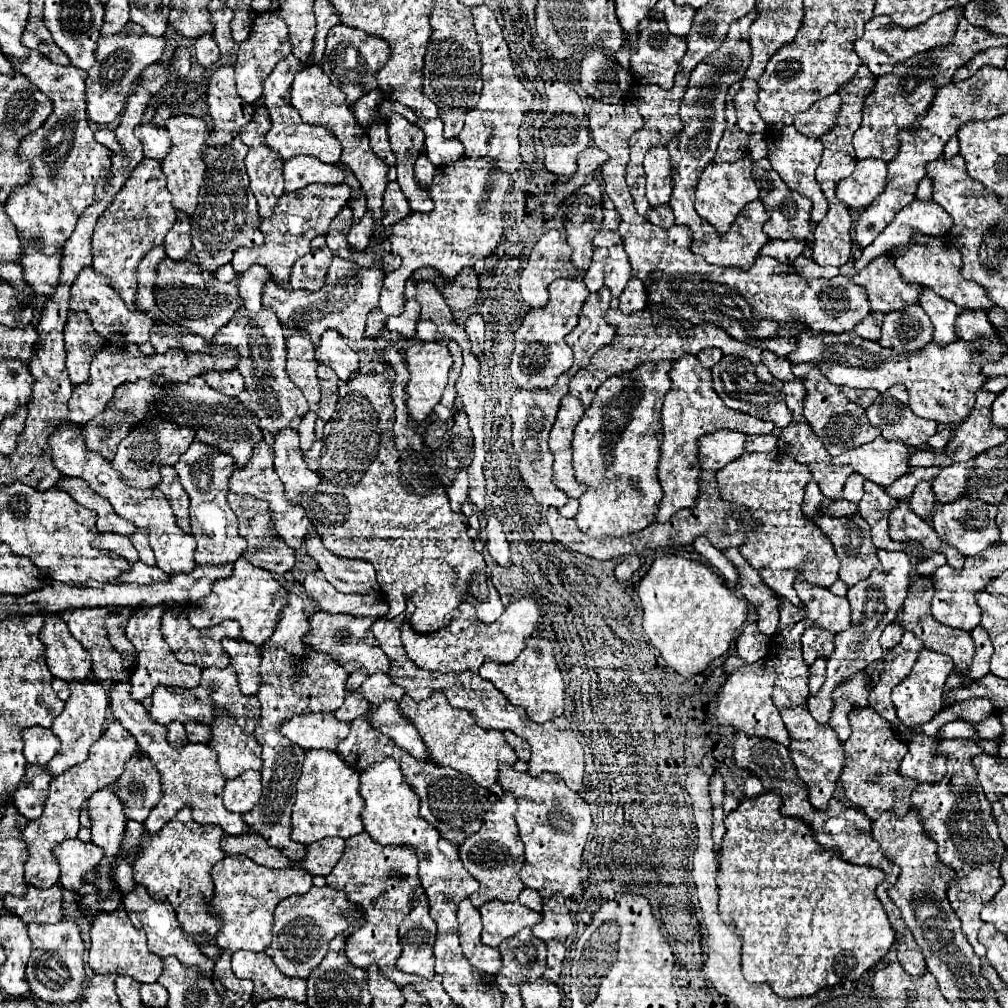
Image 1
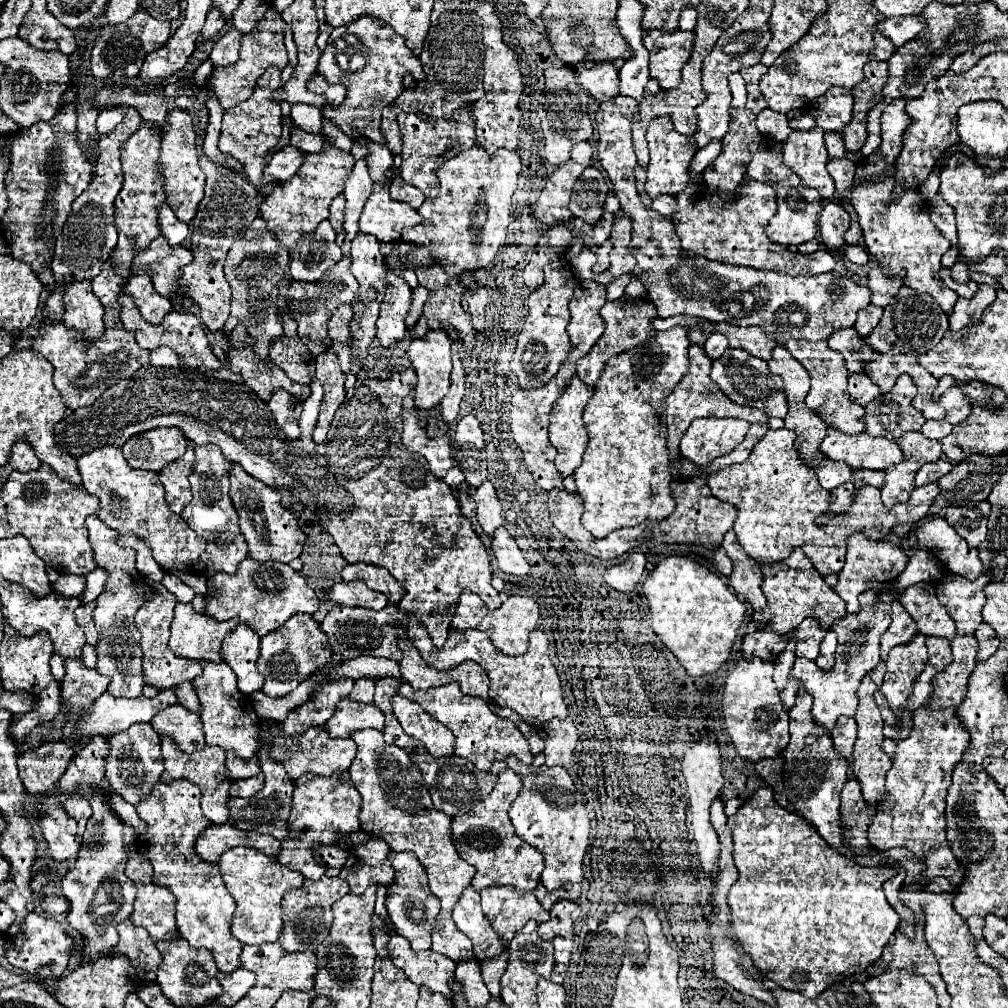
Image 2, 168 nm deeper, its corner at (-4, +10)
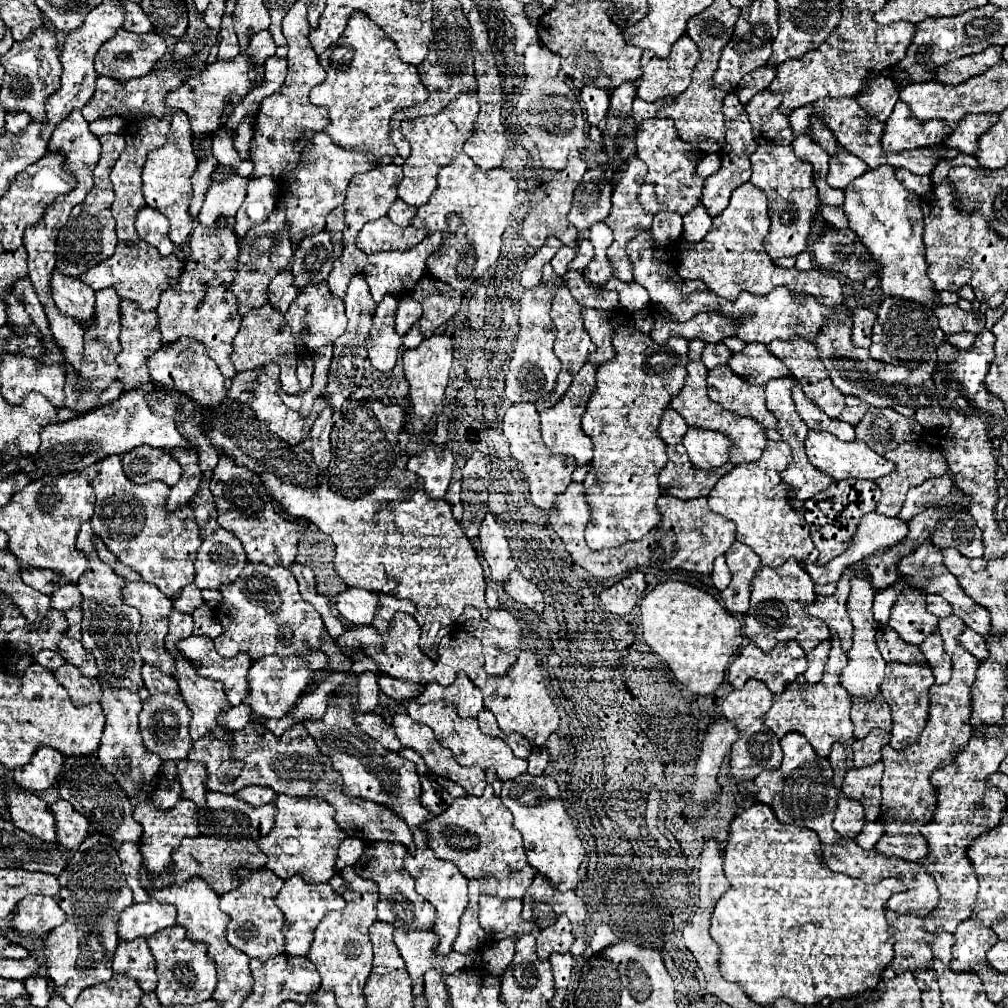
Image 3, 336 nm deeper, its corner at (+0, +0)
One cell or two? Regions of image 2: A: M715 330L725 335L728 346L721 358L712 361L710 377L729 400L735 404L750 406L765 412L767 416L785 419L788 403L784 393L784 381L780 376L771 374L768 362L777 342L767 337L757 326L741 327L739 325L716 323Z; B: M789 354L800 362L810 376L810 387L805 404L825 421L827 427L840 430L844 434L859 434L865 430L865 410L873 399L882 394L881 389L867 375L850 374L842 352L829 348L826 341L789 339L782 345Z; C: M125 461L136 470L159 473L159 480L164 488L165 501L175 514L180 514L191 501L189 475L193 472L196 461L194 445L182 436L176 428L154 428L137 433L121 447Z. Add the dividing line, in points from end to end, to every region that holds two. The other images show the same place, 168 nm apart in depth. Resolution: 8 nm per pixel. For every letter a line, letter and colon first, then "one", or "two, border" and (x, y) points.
A: two, border (729, 348), (744, 349), (751, 355), (764, 359), (767, 362)
B: two, border (850, 374), (847, 379), (849, 398), (854, 403), (858, 403), (863, 407)
C: two, border (190, 444), (178, 458), (168, 464), (160, 473)

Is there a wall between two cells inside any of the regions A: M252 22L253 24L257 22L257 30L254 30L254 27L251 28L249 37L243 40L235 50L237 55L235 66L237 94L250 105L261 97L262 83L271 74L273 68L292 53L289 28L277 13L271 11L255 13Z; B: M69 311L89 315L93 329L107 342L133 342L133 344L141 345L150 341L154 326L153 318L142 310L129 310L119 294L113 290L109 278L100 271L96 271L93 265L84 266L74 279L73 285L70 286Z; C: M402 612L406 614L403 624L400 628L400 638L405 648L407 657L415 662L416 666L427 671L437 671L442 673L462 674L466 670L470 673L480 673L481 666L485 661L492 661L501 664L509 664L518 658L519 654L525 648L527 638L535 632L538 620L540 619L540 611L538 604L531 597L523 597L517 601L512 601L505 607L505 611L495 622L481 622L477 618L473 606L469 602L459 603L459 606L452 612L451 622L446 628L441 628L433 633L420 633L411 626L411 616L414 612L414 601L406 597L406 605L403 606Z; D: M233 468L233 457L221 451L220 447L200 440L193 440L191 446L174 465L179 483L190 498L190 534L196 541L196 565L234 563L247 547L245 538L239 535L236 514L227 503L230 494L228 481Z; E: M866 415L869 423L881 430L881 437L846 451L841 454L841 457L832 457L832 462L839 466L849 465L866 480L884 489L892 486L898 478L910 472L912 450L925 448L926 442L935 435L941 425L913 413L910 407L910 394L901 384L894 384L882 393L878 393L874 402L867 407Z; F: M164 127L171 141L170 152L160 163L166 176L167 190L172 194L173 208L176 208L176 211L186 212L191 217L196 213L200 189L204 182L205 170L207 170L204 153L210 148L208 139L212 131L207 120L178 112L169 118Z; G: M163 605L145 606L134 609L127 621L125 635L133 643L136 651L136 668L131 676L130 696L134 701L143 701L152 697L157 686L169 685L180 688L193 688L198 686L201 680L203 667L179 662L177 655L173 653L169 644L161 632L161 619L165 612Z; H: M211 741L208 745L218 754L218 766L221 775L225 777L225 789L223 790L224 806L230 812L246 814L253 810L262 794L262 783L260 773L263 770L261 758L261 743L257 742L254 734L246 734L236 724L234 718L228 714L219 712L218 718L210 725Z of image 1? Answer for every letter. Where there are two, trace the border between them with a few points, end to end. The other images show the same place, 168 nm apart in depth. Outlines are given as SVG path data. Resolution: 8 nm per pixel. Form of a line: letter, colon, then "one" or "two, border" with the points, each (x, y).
A: one
B: one
C: one
D: one
E: two, border (881, 437), (889, 440), (901, 439), (911, 450)
F: one
G: one
H: two, border (259, 773), (249, 769), (226, 780)

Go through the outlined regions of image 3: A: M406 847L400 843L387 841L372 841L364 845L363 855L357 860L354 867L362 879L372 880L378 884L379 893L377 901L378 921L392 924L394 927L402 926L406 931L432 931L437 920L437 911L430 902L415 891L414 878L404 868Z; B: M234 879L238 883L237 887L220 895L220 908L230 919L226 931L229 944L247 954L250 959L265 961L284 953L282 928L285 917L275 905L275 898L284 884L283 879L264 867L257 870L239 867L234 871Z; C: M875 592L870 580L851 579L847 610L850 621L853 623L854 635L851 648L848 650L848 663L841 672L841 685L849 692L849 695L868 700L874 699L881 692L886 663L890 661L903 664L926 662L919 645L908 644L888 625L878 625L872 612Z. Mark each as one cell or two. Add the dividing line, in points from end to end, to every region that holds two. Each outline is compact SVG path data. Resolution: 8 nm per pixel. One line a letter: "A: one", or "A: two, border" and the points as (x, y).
A: one
B: one
C: two, border (879, 626), (875, 632), (875, 643), (880, 656), (886, 662)

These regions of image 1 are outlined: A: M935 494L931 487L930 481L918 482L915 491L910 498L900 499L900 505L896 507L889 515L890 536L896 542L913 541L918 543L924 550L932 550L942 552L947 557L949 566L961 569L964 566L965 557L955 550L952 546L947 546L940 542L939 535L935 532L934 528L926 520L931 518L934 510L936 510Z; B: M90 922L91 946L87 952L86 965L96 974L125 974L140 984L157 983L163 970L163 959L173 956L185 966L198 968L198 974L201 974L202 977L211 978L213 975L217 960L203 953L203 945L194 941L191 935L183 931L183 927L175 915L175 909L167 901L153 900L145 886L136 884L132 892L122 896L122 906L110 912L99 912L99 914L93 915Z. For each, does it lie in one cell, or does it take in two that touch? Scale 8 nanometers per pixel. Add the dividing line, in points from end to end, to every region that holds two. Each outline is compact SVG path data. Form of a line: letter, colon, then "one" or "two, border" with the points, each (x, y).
A: two, border (910, 498), (908, 507), (920, 517), (926, 519)
B: two, border (122, 905), (130, 921), (144, 931), (147, 946), (162, 959)

